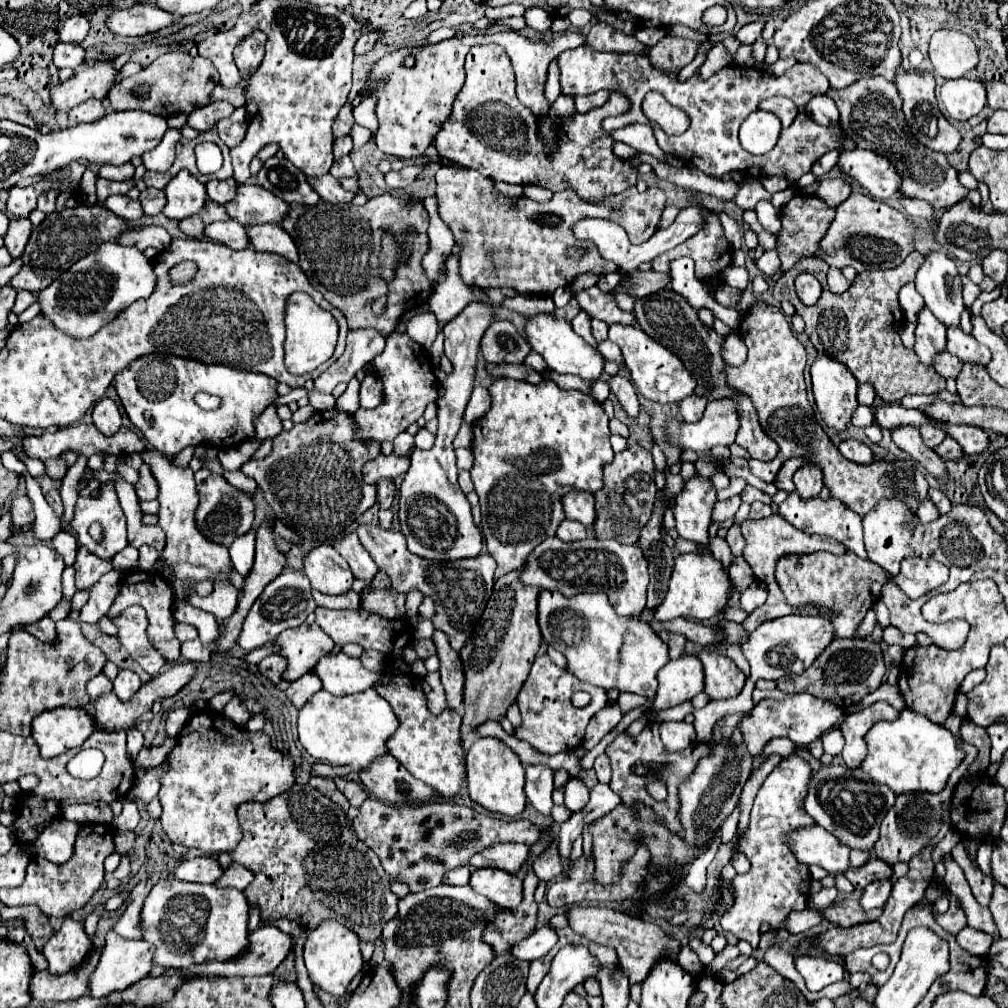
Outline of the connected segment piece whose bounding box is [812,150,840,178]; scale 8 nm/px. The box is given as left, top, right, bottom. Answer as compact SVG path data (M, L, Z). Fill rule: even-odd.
M832 150L828 154L824 154L814 166L812 166L812 172L820 178L820 176L826 176L836 164L838 164L838 158L840 158L840 150Z

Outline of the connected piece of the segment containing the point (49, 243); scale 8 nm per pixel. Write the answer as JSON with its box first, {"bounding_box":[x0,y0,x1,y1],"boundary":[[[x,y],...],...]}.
{"bounding_box":[10,204,132,294],"boundary":[[[78,204],[74,208],[66,208],[64,212],[52,212],[38,228],[32,230],[26,250],[22,254],[24,266],[10,280],[10,286],[14,286],[16,290],[28,290],[38,294],[40,290],[50,286],[58,278],[58,274],[66,272],[76,260],[96,252],[98,246],[104,242],[116,242],[130,228],[132,226],[126,220],[102,206]]]}

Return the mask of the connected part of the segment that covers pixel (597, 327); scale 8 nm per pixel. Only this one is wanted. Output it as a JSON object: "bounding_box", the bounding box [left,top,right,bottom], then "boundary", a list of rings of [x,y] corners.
{"bounding_box":[592,318,608,342],"boundary":[[[594,318],[592,320],[592,334],[596,342],[602,342],[608,338],[608,324],[604,324],[604,320]]]}

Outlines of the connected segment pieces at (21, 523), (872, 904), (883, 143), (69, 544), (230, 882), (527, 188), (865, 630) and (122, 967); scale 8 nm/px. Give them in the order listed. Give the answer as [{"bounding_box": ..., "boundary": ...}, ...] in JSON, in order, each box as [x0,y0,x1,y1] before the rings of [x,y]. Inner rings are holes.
[{"bounding_box":[10,496,34,528],"boundary":[[[14,496],[10,514],[12,514],[14,526],[18,526],[18,528],[34,524],[34,508],[32,508],[28,496]]]},{"bounding_box":[860,880,892,910],"boundary":[[[882,880],[882,882],[876,882],[876,884],[868,884],[860,896],[860,906],[864,910],[872,910],[872,908],[880,908],[886,904],[888,896],[890,896],[890,890],[892,890],[892,882],[890,880]]]},{"bounding_box":[828,76,968,210],"boundary":[[[874,76],[850,84],[848,88],[844,88],[844,92],[828,90],[828,96],[836,102],[840,110],[842,130],[856,142],[856,146],[868,148],[876,154],[884,154],[892,160],[892,164],[896,164],[896,168],[900,168],[900,174],[904,174],[904,186],[900,186],[900,192],[904,196],[926,200],[928,204],[932,204],[934,210],[954,206],[956,202],[966,198],[968,188],[958,182],[958,172],[948,164],[946,156],[924,148],[912,136],[904,120],[902,100],[894,82],[888,82],[884,76]]]},{"bounding_box":[52,532,78,564],"boundary":[[[58,532],[52,542],[54,542],[54,550],[58,550],[58,554],[64,558],[64,562],[74,564],[76,550],[78,550],[76,538],[72,534],[68,534],[68,532]]]},{"bounding_box":[216,862,254,890],"boundary":[[[232,862],[232,864],[226,868],[224,876],[216,882],[216,886],[230,886],[230,888],[244,890],[252,880],[254,880],[254,876],[252,876],[250,870],[246,870],[246,868],[242,868],[240,864]]]},{"bounding_box":[524,185,553,202],"boundary":[[[524,185],[524,196],[537,202],[547,202],[552,198],[553,193],[538,186]]]},{"bounding_box":[856,608,876,636],"boundary":[[[874,608],[864,616],[864,620],[862,620],[862,624],[860,624],[860,628],[856,630],[856,636],[870,636],[870,632],[872,632],[872,628],[874,628],[874,624],[876,624],[876,612],[874,612]]]},{"bounding_box":[90,930,156,996],"boundary":[[[114,930],[106,934],[106,946],[100,956],[100,964],[96,972],[90,976],[90,994],[92,996],[104,996],[114,990],[124,990],[128,984],[134,984],[136,980],[148,976],[148,972],[154,966],[154,954],[156,948],[146,940],[124,940]]]}]

